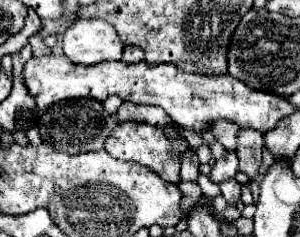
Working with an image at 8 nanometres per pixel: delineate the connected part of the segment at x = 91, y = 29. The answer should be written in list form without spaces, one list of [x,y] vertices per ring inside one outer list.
[[[77,20],[63,34],[65,56],[75,64],[99,64],[105,60],[121,60],[123,44],[105,20]]]

